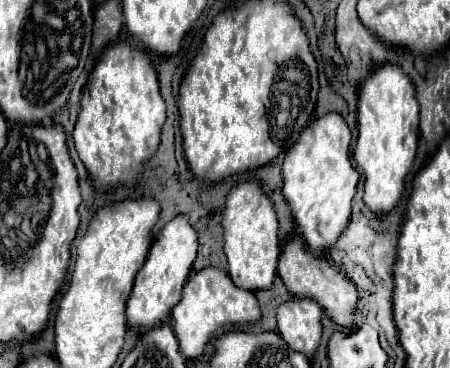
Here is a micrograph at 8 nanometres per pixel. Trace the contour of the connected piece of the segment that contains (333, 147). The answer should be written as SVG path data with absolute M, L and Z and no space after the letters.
M329 113L311 121L305 131L301 131L297 143L287 151L281 165L283 195L307 247L315 253L327 253L351 219L351 201L355 197L359 173L351 167L349 143L351 131L347 123L341 115Z

